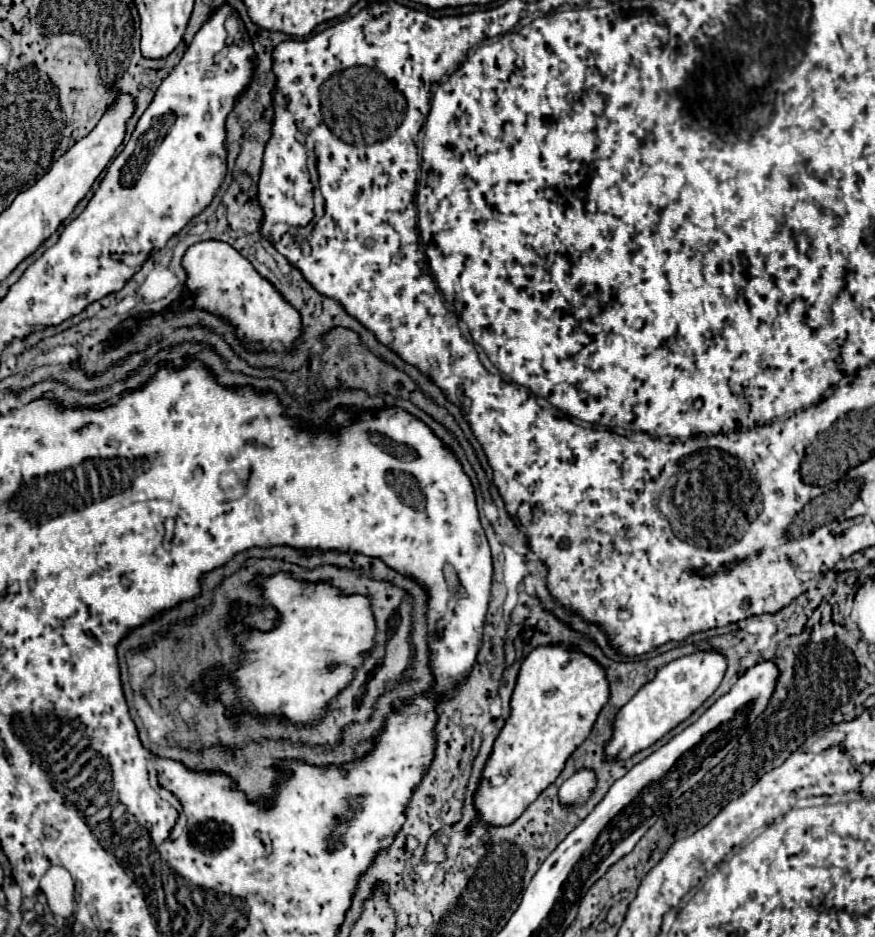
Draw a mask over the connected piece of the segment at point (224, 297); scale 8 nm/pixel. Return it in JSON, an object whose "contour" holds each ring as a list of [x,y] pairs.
{"contour":[[[218,240],[194,244],[184,254],[182,266],[188,274],[186,288],[198,294],[196,304],[236,324],[238,334],[248,346],[268,348],[270,342],[280,340],[286,348],[292,348],[294,340],[302,332],[300,314],[288,302],[284,302],[280,292],[268,280],[264,280],[232,246]]]}

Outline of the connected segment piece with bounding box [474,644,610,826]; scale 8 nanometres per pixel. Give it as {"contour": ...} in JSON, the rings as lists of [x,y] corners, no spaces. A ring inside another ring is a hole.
{"contour":[[[562,644],[534,648],[520,668],[510,718],[494,742],[474,798],[480,816],[492,826],[512,824],[558,778],[568,756],[586,740],[608,700],[610,682],[606,670],[592,656]]]}

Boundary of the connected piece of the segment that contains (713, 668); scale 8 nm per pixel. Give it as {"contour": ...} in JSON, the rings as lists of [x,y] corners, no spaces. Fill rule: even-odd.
{"contour":[[[718,650],[694,652],[662,666],[656,672],[654,680],[644,684],[638,690],[638,694],[618,712],[614,720],[614,736],[606,746],[606,754],[610,758],[626,760],[638,750],[652,746],[674,726],[686,720],[720,686],[724,672],[726,672],[726,658]]]}

